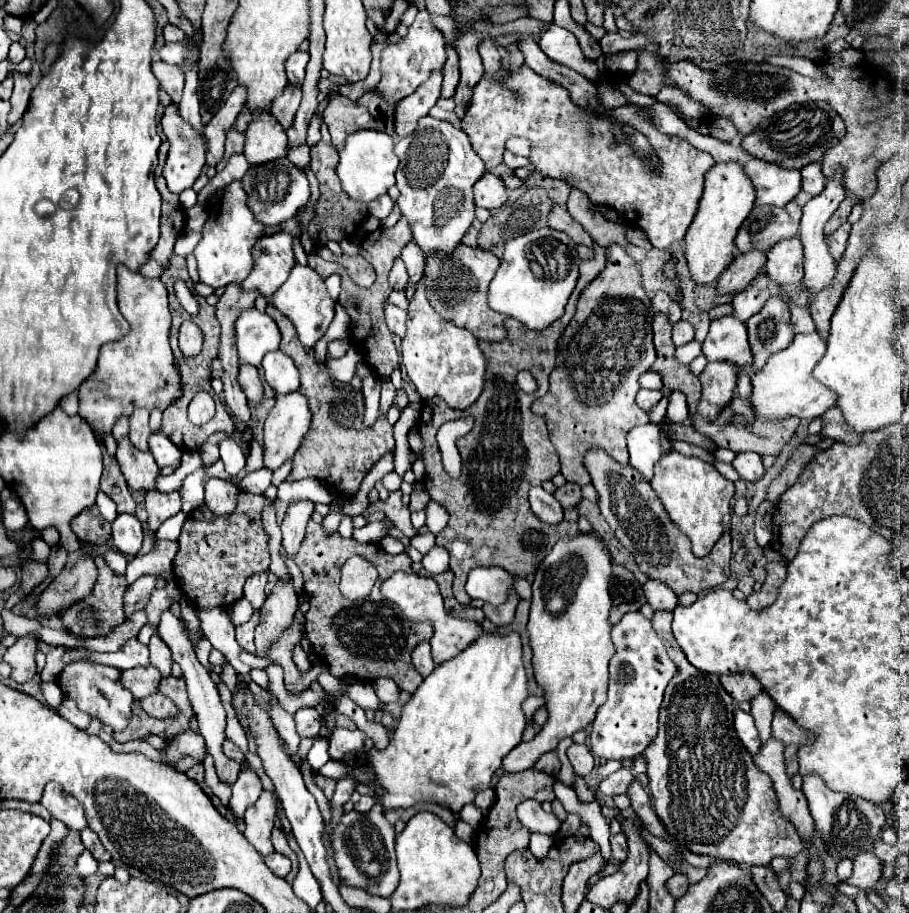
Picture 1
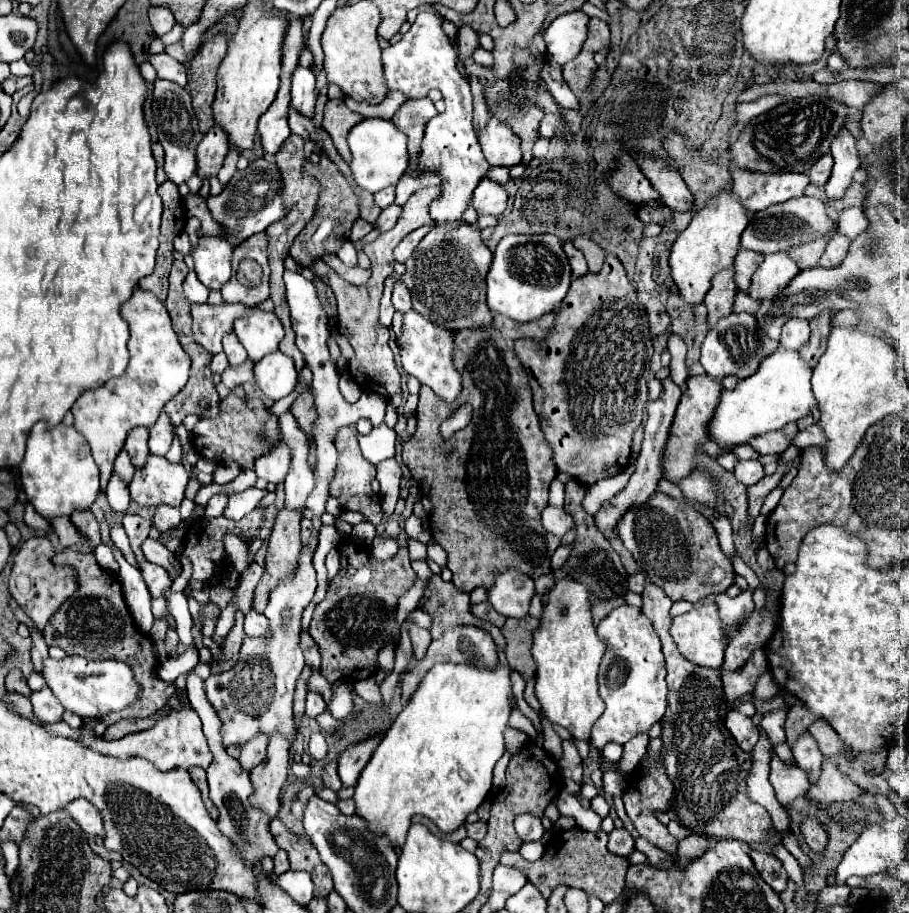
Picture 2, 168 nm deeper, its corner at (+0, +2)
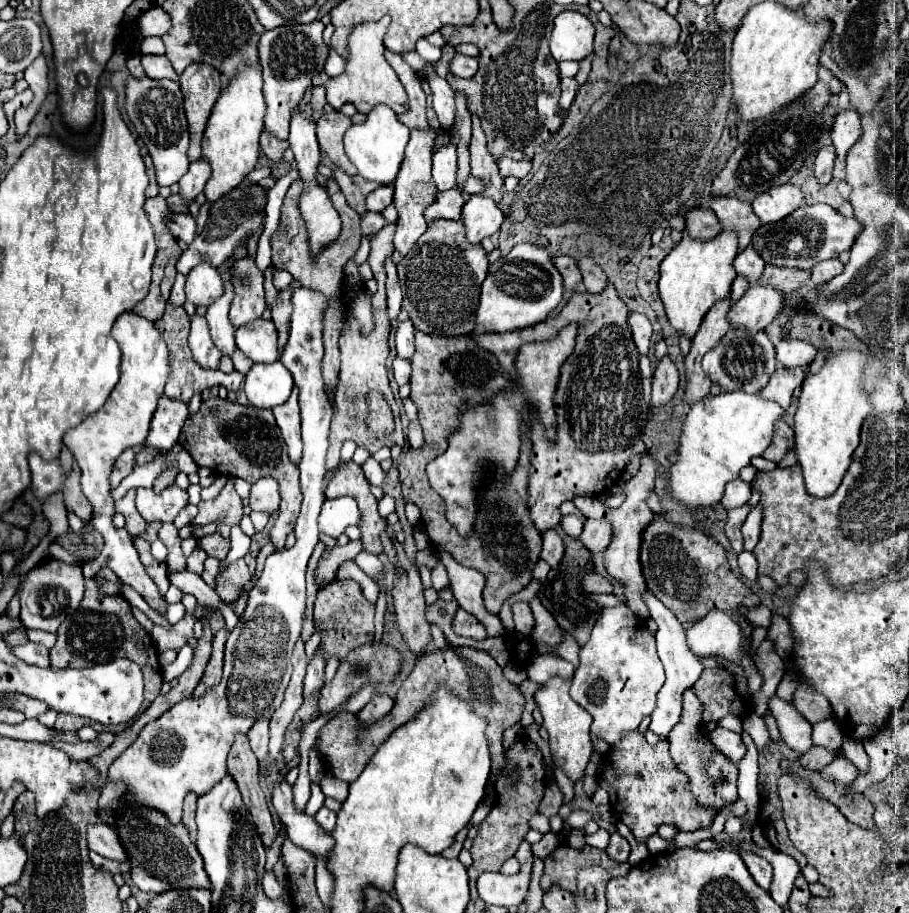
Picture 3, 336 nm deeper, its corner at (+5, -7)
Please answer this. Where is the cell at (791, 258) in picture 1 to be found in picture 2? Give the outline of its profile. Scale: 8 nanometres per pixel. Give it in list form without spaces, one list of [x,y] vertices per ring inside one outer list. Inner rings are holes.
[[[785,251],[771,253],[765,257],[765,261],[759,265],[759,269],[753,273],[747,295],[753,297],[755,301],[773,299],[789,285],[789,281],[797,273],[799,273],[797,265],[789,259],[789,255]]]

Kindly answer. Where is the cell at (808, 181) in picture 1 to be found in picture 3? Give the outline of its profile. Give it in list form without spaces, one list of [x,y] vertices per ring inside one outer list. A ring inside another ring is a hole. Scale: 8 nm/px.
[[[824,146],[816,154],[816,158],[814,158],[814,176],[820,184],[828,184],[832,180],[834,160],[836,160],[836,150],[832,146]]]

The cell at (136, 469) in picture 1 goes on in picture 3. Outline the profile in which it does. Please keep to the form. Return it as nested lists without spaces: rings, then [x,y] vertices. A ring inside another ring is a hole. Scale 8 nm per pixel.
[[[176,484],[166,486],[162,492],[146,488],[136,490],[136,508],[146,522],[172,522],[186,504],[188,494]]]

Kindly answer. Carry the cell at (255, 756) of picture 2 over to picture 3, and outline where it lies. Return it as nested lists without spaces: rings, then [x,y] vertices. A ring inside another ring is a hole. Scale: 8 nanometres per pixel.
[[[258,720],[252,726],[252,732],[248,732],[248,740],[252,746],[252,752],[260,762],[266,760],[268,754],[268,720]]]

